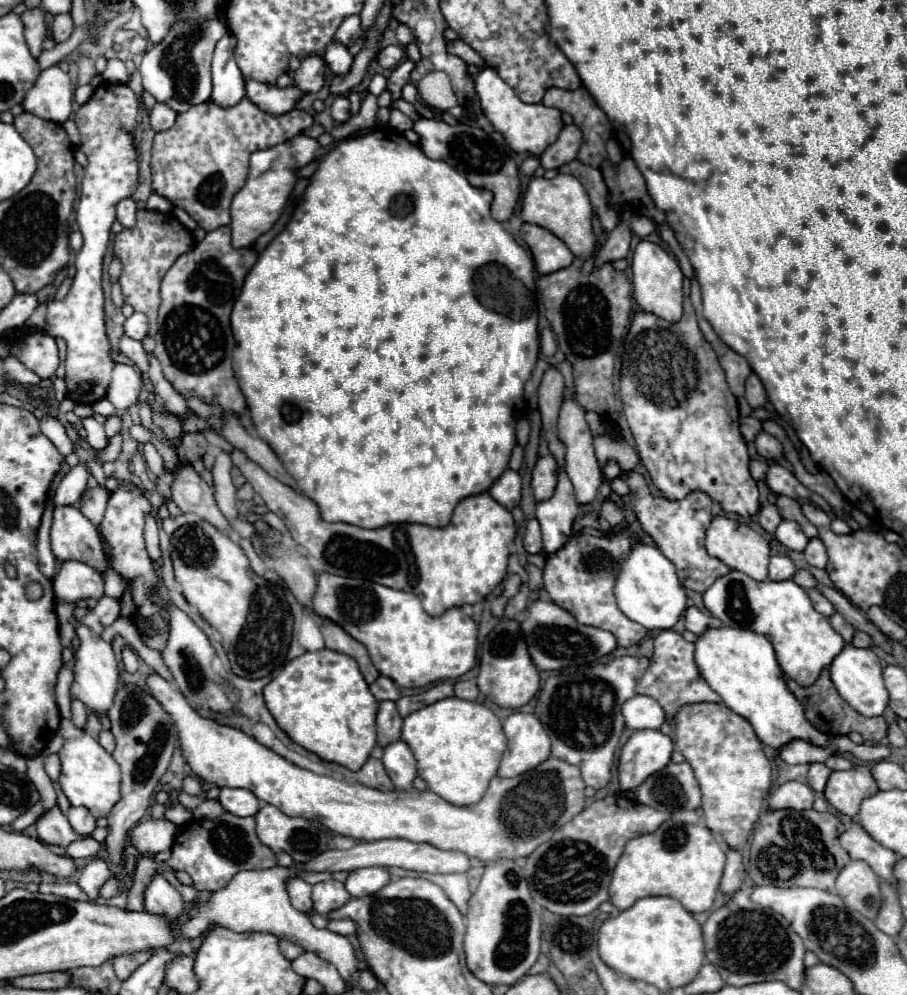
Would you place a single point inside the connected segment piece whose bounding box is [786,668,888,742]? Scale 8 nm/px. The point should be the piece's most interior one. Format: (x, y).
(825, 710)

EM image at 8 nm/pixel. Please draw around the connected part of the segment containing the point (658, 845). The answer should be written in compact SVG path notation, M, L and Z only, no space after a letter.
M666 820L654 832L638 836L626 844L608 888L610 902L618 910L628 910L640 898L670 896L680 900L692 914L706 912L714 904L724 862L724 846L706 826Z

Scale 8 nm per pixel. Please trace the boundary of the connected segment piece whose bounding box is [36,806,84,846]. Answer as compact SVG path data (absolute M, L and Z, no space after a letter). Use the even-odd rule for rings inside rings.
M54 806L48 814L44 814L38 822L38 838L44 844L52 844L52 846L68 846L74 840L82 840L84 836L80 836L78 832L74 832L74 828L70 826L68 818L60 812L58 806Z

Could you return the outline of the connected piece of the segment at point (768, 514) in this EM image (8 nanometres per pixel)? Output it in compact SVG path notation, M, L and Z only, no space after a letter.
M764 504L764 506L760 508L760 512L758 512L758 522L760 522L760 526L762 526L768 534L774 534L774 530L776 530L776 526L782 522L782 518L780 518L776 506Z

